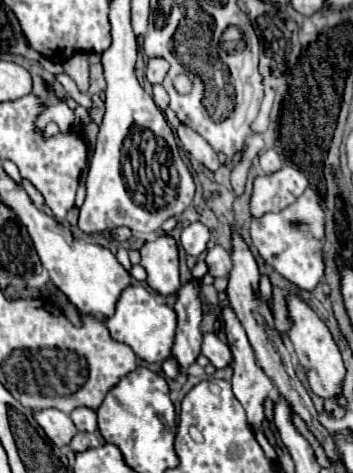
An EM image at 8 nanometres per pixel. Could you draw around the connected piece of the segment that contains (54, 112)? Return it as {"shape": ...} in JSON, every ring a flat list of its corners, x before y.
{"shape":[[65,101,50,105,43,111,36,120,36,129,43,130,46,122,55,122,62,133,69,132,74,125,74,112,68,107]]}

